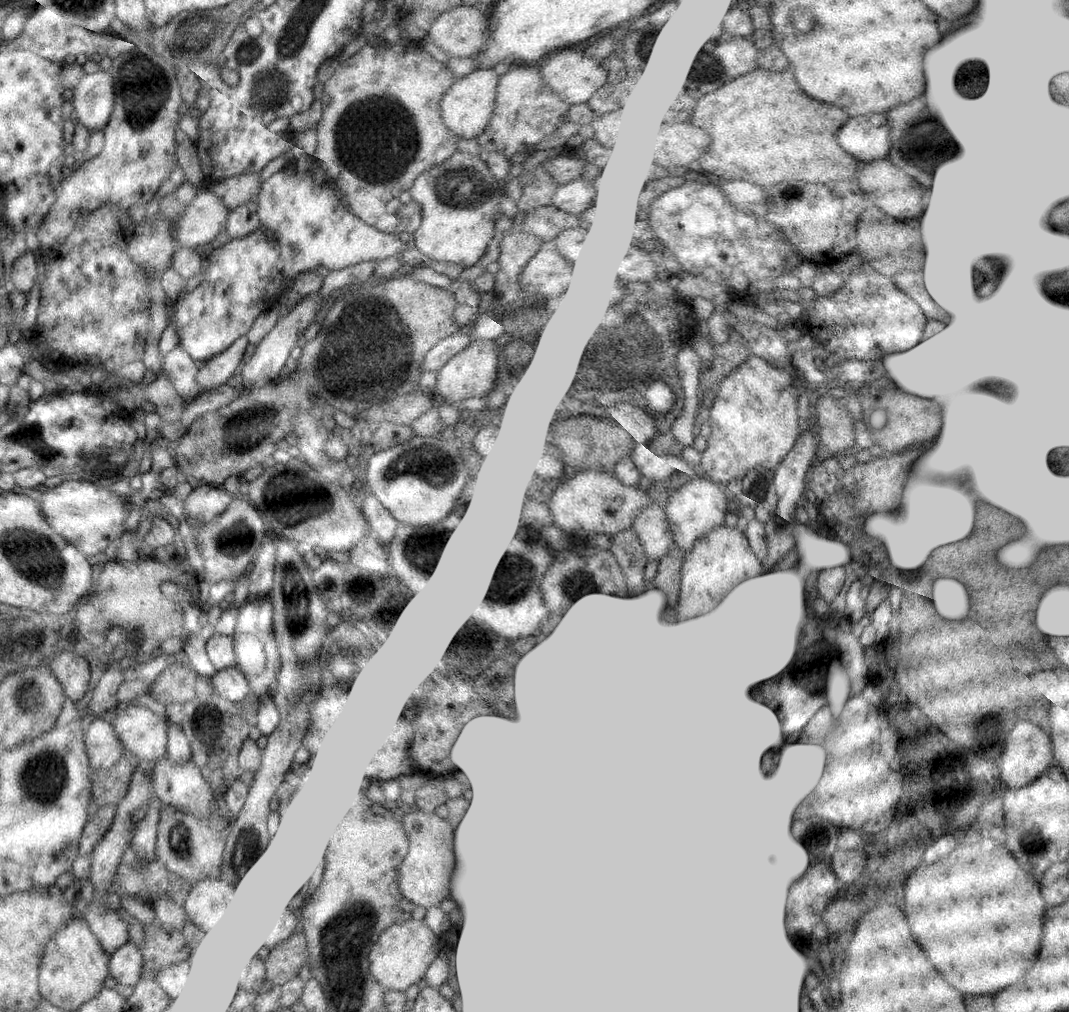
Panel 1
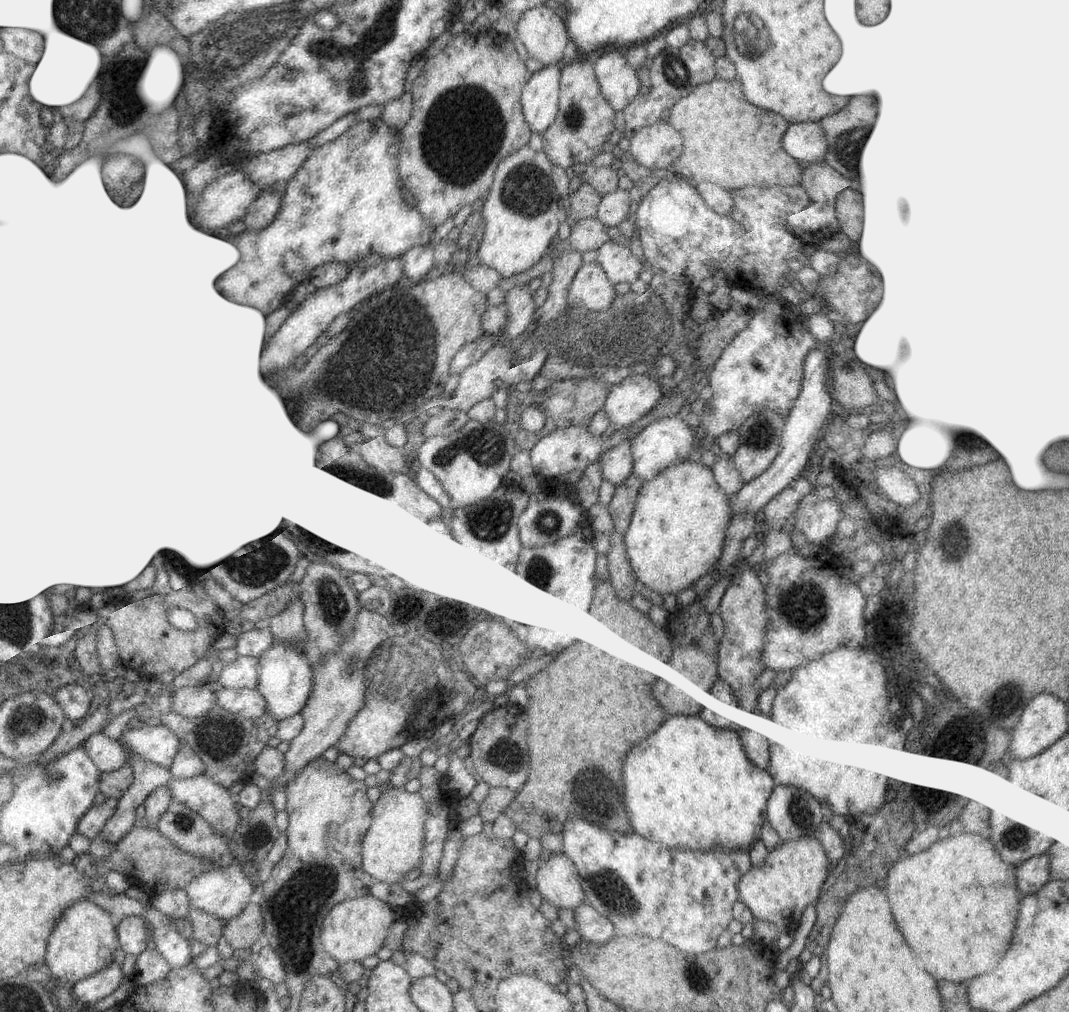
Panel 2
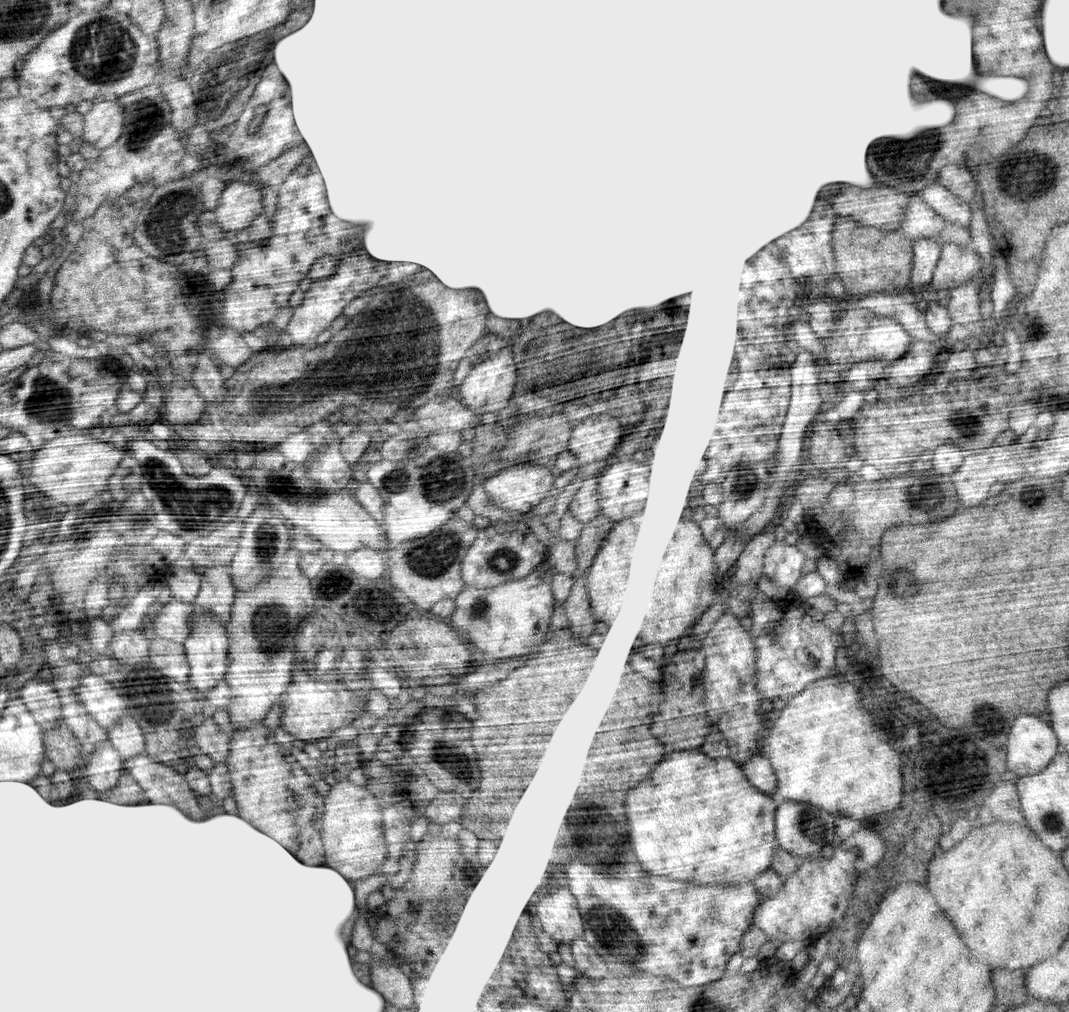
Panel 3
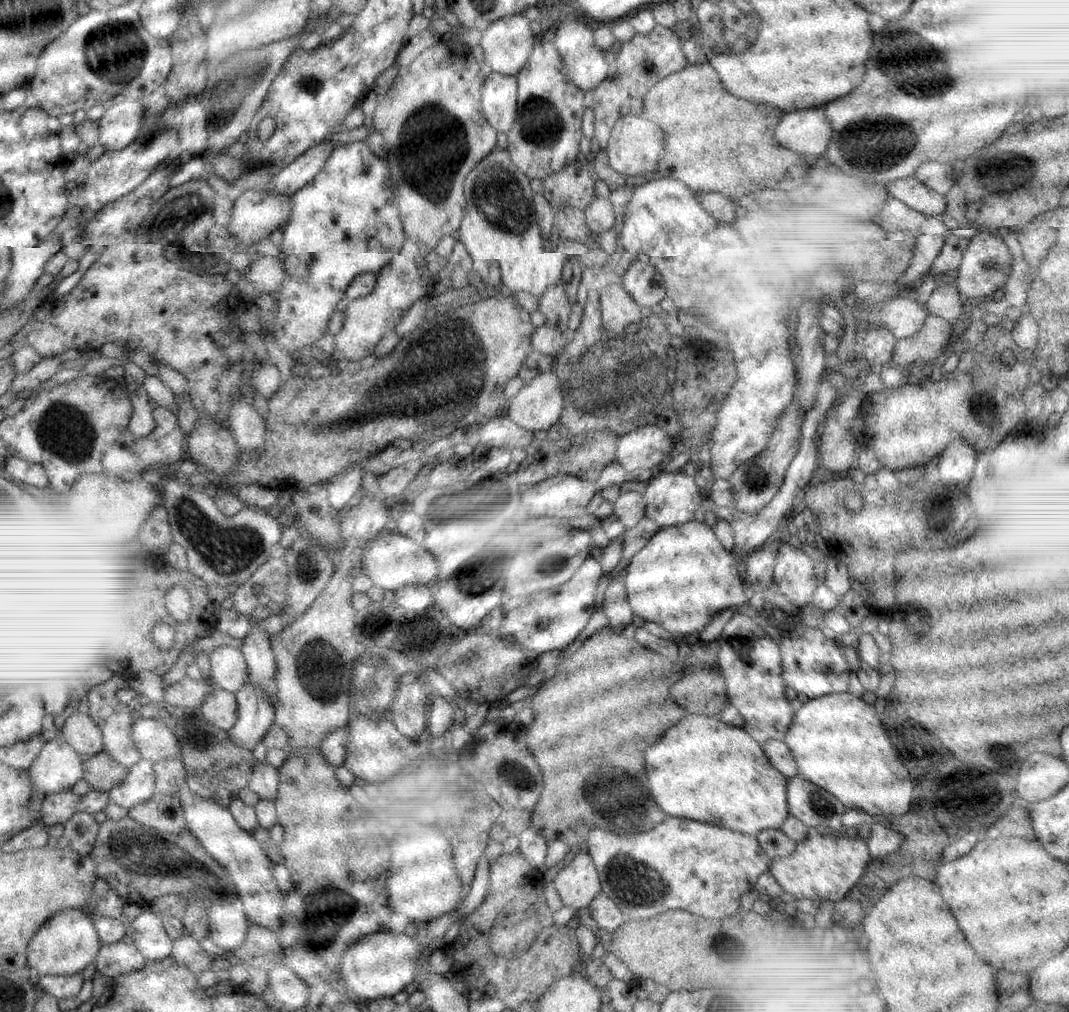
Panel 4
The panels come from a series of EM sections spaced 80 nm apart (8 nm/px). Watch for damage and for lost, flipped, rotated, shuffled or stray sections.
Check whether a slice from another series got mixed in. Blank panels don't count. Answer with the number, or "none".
none

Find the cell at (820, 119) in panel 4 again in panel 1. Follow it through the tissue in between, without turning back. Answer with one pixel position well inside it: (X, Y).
(864, 136)

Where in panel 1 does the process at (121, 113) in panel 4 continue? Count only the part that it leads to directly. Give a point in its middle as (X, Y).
(94, 98)

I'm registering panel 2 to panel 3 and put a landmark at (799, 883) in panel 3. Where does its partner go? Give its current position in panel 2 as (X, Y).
(783, 867)

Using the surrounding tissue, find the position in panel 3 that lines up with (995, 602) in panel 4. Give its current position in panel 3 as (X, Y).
(986, 562)

